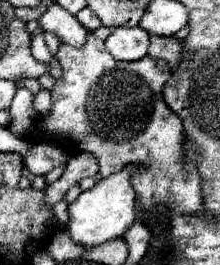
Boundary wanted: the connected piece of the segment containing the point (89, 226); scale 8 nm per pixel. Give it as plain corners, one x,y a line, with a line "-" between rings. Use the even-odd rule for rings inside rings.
127,164
119,172
113,172
107,178
101,178
91,190
81,192
77,200
69,206
69,226
67,232
71,234
73,242
83,246
97,246
113,238
121,238
135,222
135,192
131,186
131,176
141,172
143,166

